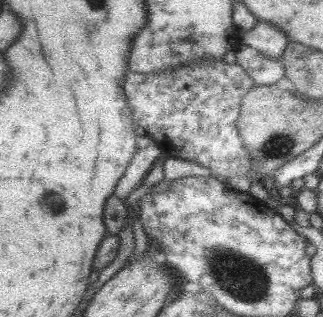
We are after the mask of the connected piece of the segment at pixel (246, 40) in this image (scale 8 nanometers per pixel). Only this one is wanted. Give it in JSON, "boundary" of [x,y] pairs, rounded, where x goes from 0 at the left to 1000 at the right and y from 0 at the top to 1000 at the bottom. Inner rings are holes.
{"boundary":[[[796,69],[780,88],[752,101],[743,98],[740,145],[765,145],[811,167],[827,186],[864,189],[882,145],[889,123],[870,98],[858,98],[839,79]]]}

